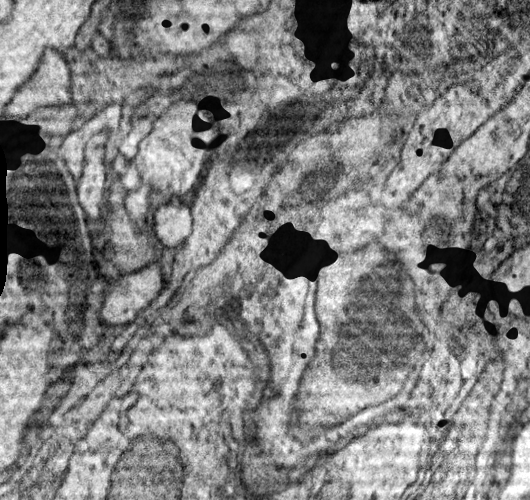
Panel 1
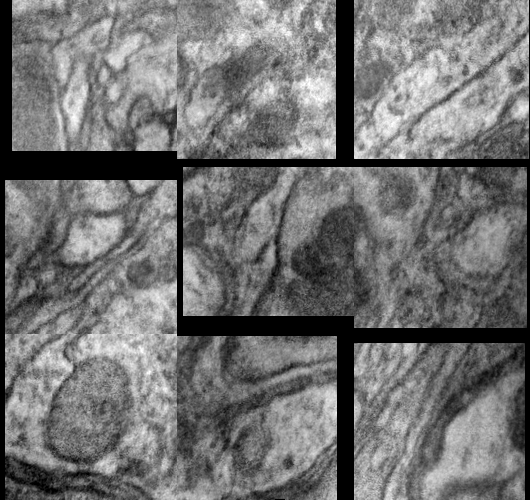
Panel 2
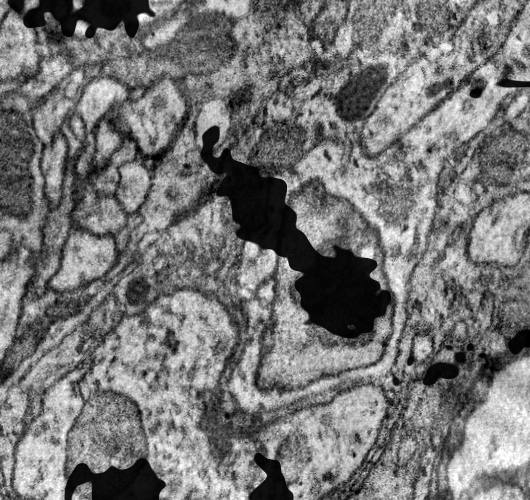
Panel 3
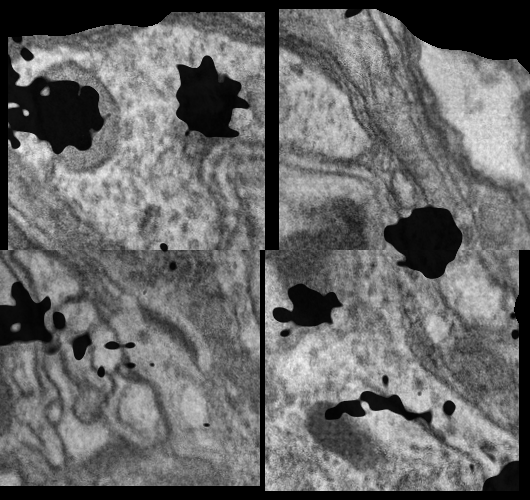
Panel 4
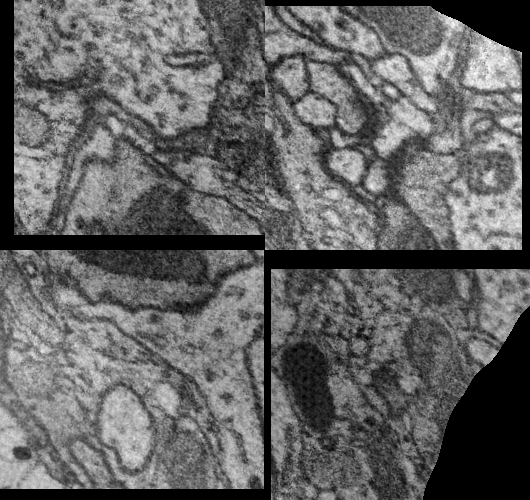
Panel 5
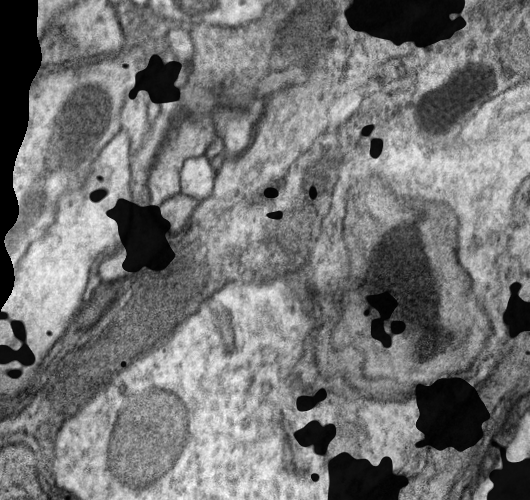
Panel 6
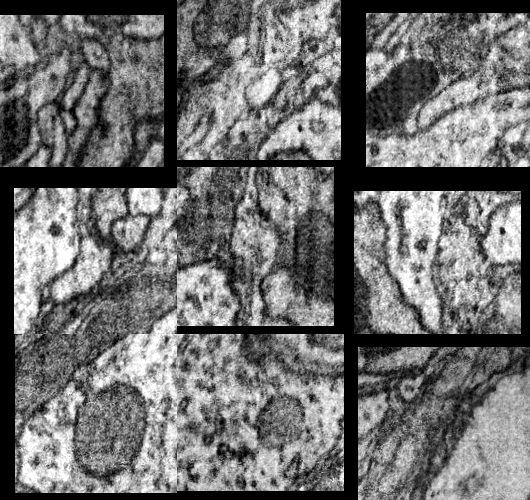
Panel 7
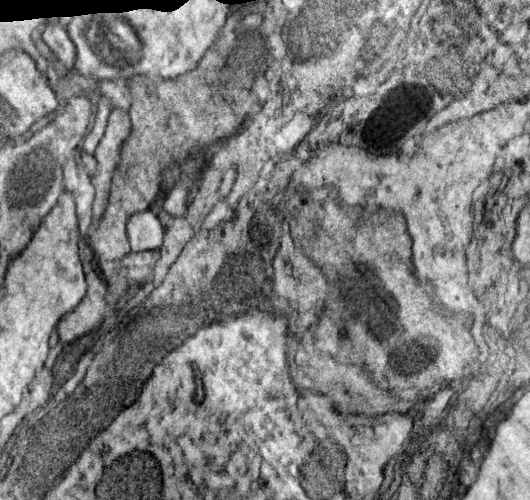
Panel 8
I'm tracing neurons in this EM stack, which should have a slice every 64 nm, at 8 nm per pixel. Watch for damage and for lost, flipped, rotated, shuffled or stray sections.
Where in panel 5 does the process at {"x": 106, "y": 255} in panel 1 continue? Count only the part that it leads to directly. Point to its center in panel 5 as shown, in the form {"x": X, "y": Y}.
{"x": 289, "y": 73}

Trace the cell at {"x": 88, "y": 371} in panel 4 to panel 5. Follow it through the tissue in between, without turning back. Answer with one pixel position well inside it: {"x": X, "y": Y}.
{"x": 351, "y": 118}

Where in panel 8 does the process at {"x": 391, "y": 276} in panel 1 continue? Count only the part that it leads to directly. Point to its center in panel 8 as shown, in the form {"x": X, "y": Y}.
{"x": 377, "y": 316}

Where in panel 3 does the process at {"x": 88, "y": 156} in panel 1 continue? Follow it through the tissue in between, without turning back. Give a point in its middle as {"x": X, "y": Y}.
{"x": 54, "y": 158}

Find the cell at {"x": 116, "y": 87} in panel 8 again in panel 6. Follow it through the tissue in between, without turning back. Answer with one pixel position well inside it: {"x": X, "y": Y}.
{"x": 179, "y": 44}

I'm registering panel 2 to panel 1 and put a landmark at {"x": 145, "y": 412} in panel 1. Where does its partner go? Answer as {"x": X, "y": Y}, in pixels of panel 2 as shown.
{"x": 94, "y": 341}

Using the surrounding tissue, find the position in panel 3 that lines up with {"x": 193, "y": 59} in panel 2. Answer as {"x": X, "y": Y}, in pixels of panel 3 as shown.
{"x": 195, "y": 92}

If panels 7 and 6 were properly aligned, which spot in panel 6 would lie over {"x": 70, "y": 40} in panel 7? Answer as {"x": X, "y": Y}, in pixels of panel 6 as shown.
{"x": 157, "y": 24}

